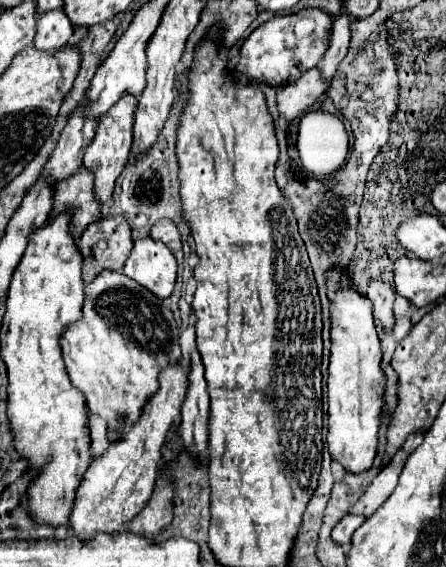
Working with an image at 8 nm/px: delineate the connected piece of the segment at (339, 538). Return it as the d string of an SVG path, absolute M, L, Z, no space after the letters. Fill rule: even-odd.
M348 514L348 516L344 516L338 524L336 524L336 528L332 530L332 538L338 542L338 544L342 544L342 546L350 546L350 536L352 536L352 532L364 522L366 518L360 514Z

